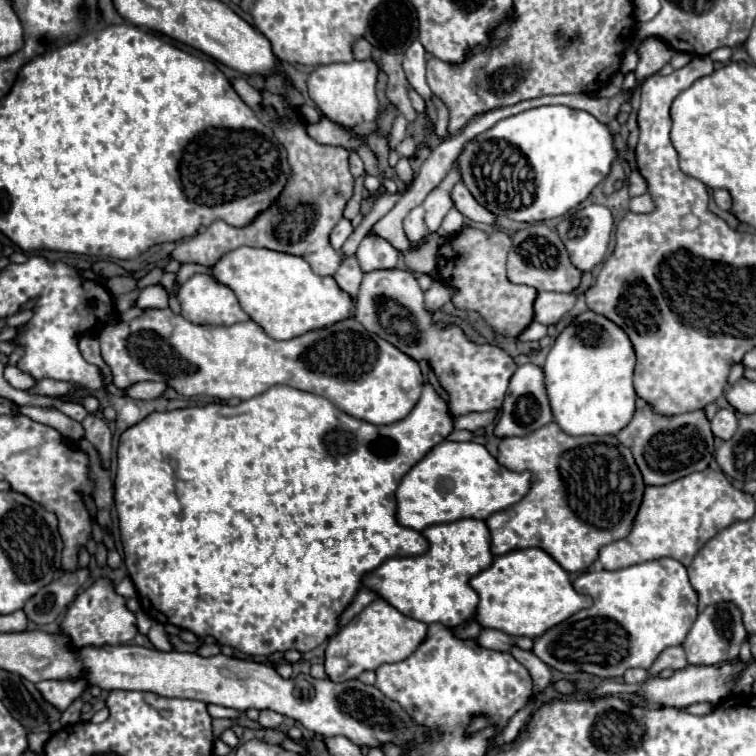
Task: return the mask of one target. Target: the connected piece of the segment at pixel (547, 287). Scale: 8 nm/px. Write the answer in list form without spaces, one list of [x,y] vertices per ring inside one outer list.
[[[537,223],[513,235],[513,247],[507,257],[507,277],[515,285],[529,285],[535,287],[537,291],[567,293],[579,285],[581,271],[571,265],[567,249],[559,239],[557,231],[543,223]]]

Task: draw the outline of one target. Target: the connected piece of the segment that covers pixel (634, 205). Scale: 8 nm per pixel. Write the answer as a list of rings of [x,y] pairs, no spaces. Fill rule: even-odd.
[[[645,193],[643,197],[633,197],[631,203],[629,203],[629,207],[631,207],[633,213],[651,213],[655,209],[655,203],[653,203],[651,195]]]

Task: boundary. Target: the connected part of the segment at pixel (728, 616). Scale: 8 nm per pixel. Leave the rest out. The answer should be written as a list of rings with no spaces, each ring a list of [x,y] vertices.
[[[715,603],[705,607],[701,611],[683,643],[683,649],[687,653],[687,661],[691,665],[713,665],[725,659],[737,659],[739,657],[739,647],[747,639],[747,631],[743,627],[741,611],[733,603]]]

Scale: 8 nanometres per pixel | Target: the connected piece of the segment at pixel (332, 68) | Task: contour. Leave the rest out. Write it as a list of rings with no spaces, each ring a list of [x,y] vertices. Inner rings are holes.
[[[351,61],[351,63],[331,63],[323,65],[309,75],[307,87],[309,97],[317,103],[319,111],[331,121],[355,131],[361,137],[377,133],[379,101],[377,101],[377,65],[373,61]]]

